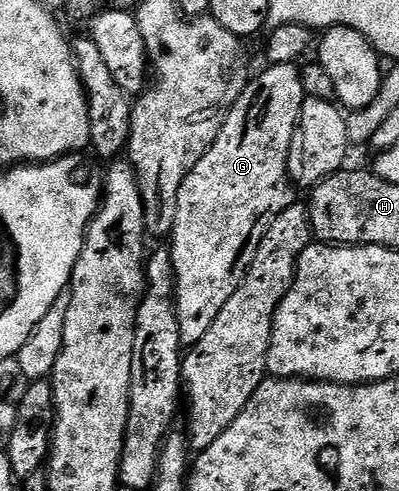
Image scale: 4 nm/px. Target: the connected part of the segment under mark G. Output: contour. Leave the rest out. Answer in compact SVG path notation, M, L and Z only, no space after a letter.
M295 63L270 64L263 74L255 73L244 88L240 100L228 112L220 128L220 136L200 156L200 164L188 172L184 184L180 184L180 196L176 200L176 224L168 239L168 249L174 265L174 307L180 324L180 340L183 347L195 346L208 328L220 316L224 304L232 300L232 292L240 288L264 232L284 212L295 205L296 187L290 180L290 150L296 141L298 117L306 93L302 87L302 72Z

